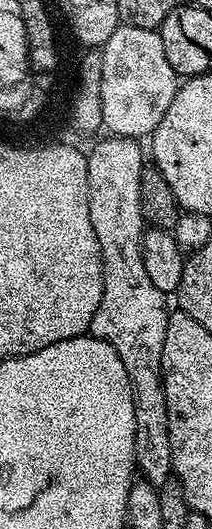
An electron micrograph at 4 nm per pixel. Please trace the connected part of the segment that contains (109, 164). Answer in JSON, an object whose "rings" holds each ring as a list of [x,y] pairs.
{"rings":[[[107,136],[104,142],[96,144],[87,154],[87,179],[89,180],[89,220],[93,220],[93,232],[97,232],[97,240],[101,248],[103,261],[103,291],[101,304],[97,304],[97,312],[93,312],[90,337],[100,338],[109,344],[121,356],[121,364],[125,364],[125,372],[129,376],[129,384],[133,392],[133,448],[135,464],[142,481],[156,488],[172,481],[173,448],[169,444],[169,408],[165,400],[163,387],[163,345],[167,331],[168,295],[160,292],[149,280],[145,272],[143,259],[143,232],[145,223],[141,212],[141,172],[145,165],[145,150],[134,138]]]}

